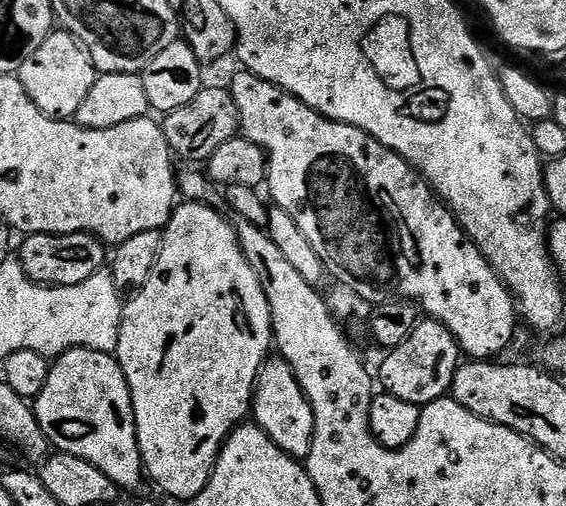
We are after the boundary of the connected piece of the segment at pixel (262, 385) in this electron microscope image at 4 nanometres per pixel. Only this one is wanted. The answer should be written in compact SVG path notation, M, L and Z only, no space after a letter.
M280 355L271 356L262 364L262 370L258 373L258 378L254 384L252 421L253 424L259 425L268 435L268 439L272 439L272 443L276 443L276 447L280 447L280 451L284 451L289 457L299 459L309 457L312 439L314 438L312 407L310 406L310 400L306 398L305 391L300 387L300 383L296 379L294 368Z

